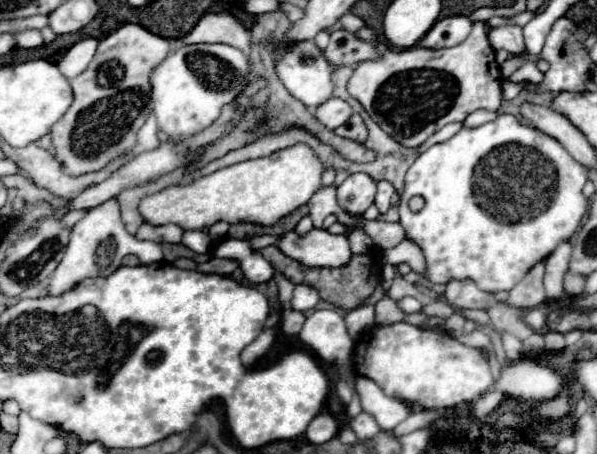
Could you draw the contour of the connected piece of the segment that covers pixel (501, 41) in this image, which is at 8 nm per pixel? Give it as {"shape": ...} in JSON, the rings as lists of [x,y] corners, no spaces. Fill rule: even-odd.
{"shape":[[[507,25],[507,27],[499,27],[499,29],[491,29],[489,31],[489,43],[491,43],[491,47],[495,51],[505,49],[511,57],[523,55],[527,61],[533,61],[533,63],[539,61],[539,57],[525,55],[527,49],[525,49],[525,43],[523,43],[523,33],[521,33],[521,27],[517,27],[517,25]]]}

